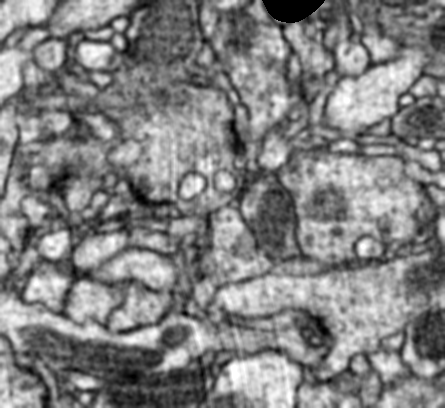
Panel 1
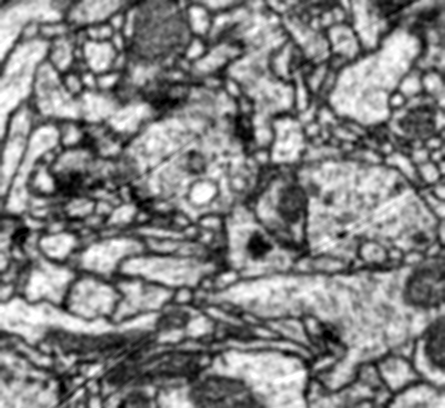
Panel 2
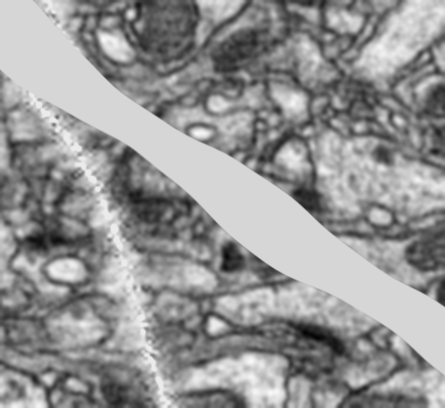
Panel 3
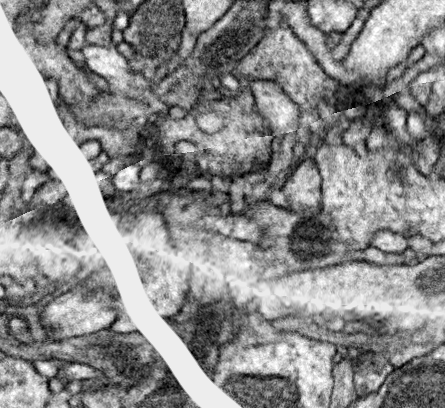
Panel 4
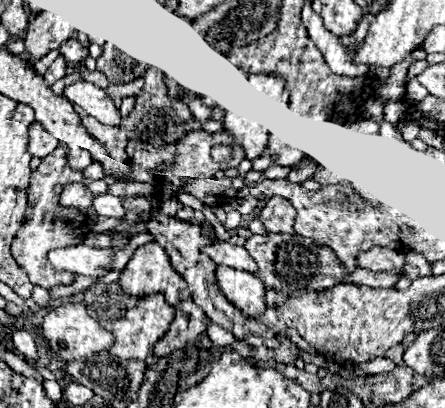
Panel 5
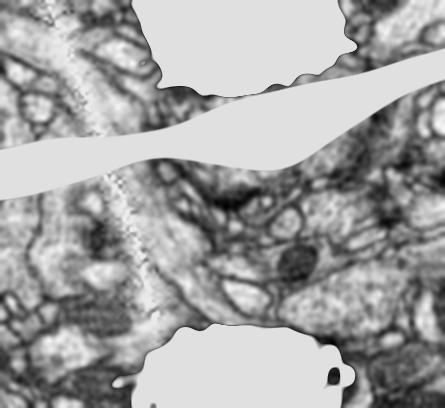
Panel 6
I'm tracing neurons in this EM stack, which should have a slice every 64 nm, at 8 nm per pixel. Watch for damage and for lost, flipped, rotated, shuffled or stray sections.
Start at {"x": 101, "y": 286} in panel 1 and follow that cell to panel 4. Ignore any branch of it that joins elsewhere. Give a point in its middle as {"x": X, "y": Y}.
{"x": 71, "y": 315}

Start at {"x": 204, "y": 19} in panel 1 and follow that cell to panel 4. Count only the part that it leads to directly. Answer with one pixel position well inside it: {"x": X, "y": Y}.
{"x": 188, "y": 42}

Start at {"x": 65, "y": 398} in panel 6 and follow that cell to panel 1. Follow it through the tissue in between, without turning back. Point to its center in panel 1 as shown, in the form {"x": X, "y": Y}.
{"x": 83, "y": 382}

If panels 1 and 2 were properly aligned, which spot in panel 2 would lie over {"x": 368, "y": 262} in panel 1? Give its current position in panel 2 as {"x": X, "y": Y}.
{"x": 373, "y": 268}

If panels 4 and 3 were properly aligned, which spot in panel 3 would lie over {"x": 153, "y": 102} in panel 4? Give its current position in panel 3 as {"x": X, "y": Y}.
{"x": 162, "y": 92}

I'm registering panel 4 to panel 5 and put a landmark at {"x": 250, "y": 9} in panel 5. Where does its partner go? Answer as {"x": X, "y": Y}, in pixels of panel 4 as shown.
{"x": 242, "y": 21}

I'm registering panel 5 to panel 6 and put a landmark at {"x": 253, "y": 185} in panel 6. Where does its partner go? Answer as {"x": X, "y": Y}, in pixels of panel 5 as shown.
{"x": 210, "y": 172}

